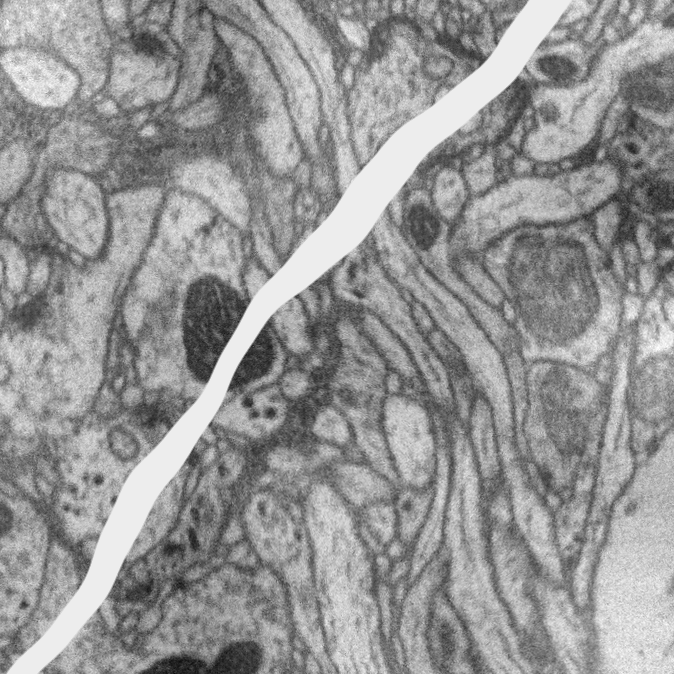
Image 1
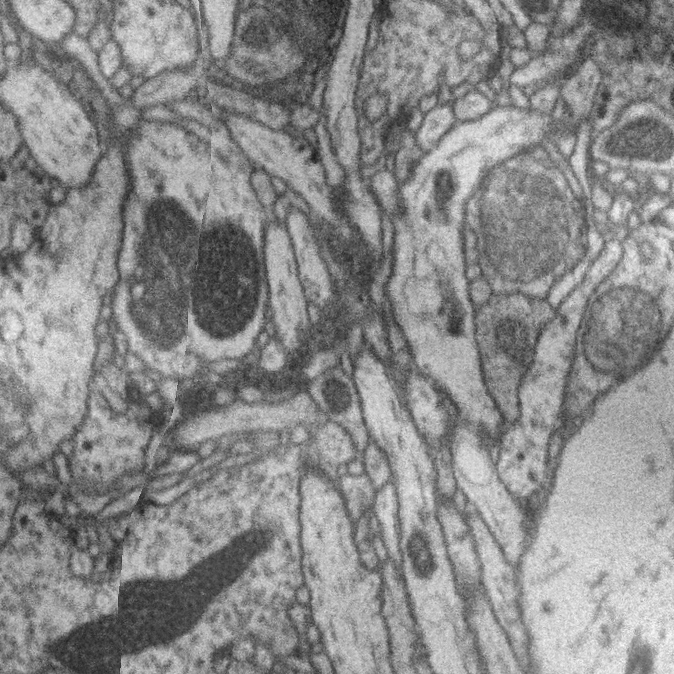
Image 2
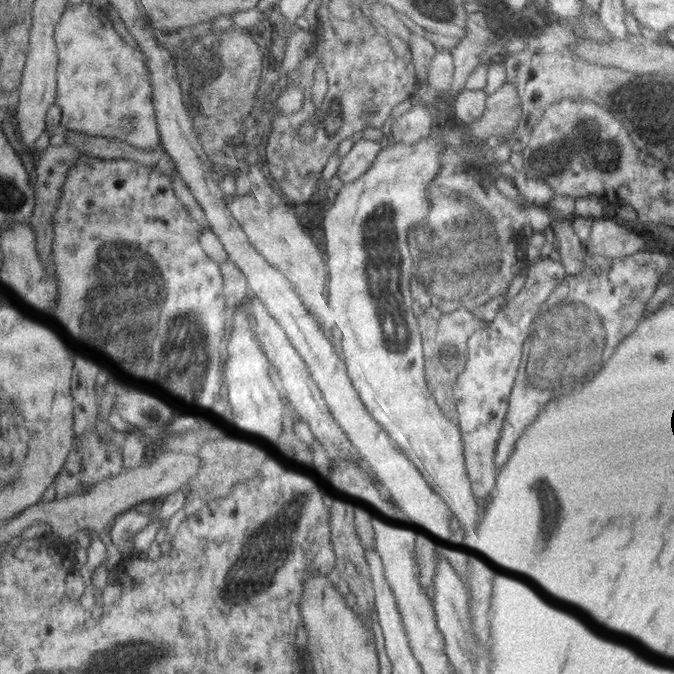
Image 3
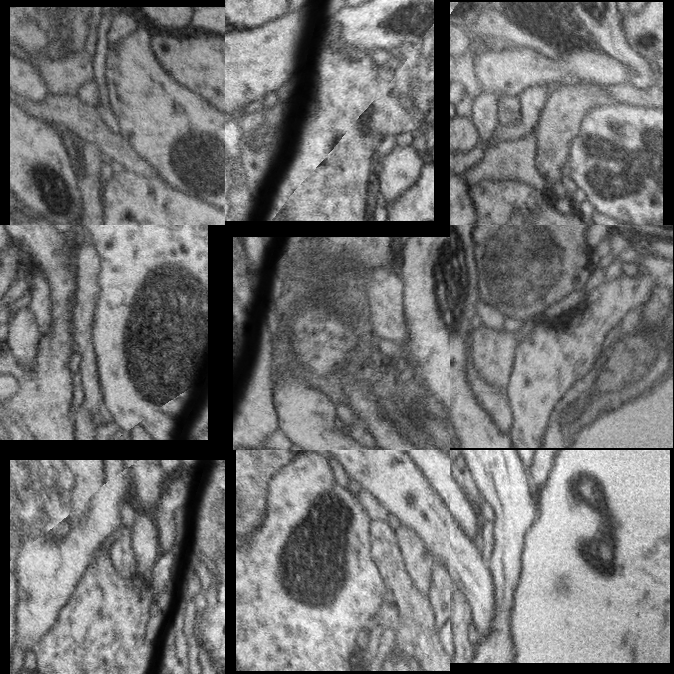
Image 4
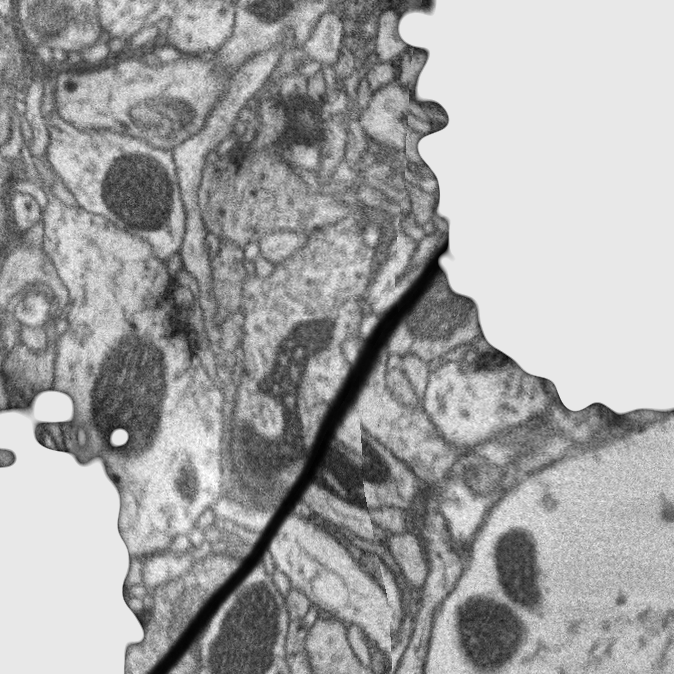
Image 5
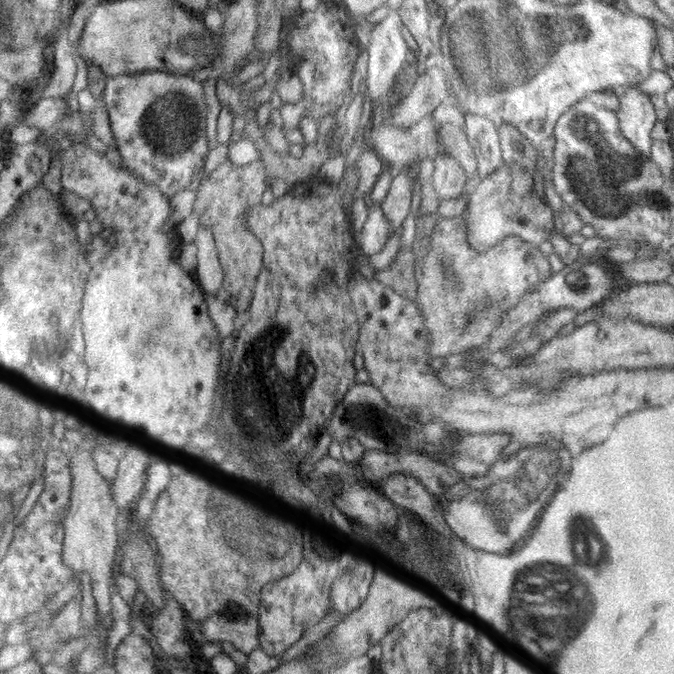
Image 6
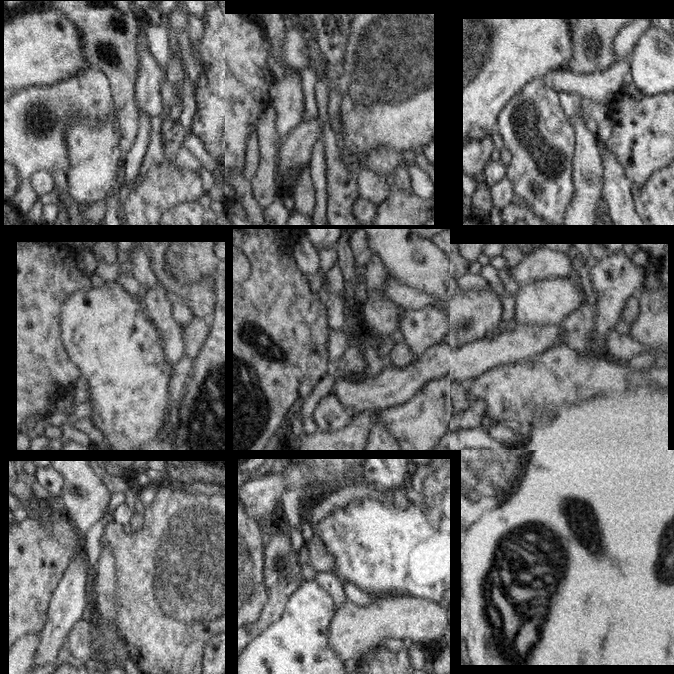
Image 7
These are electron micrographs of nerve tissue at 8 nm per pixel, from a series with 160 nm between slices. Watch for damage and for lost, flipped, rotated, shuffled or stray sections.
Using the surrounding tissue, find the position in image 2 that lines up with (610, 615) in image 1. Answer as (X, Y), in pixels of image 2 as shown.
(571, 560)

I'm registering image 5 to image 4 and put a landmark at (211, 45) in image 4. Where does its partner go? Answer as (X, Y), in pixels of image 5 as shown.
(137, 72)

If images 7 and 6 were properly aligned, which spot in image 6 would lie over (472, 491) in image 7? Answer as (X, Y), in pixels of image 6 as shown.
(490, 525)

